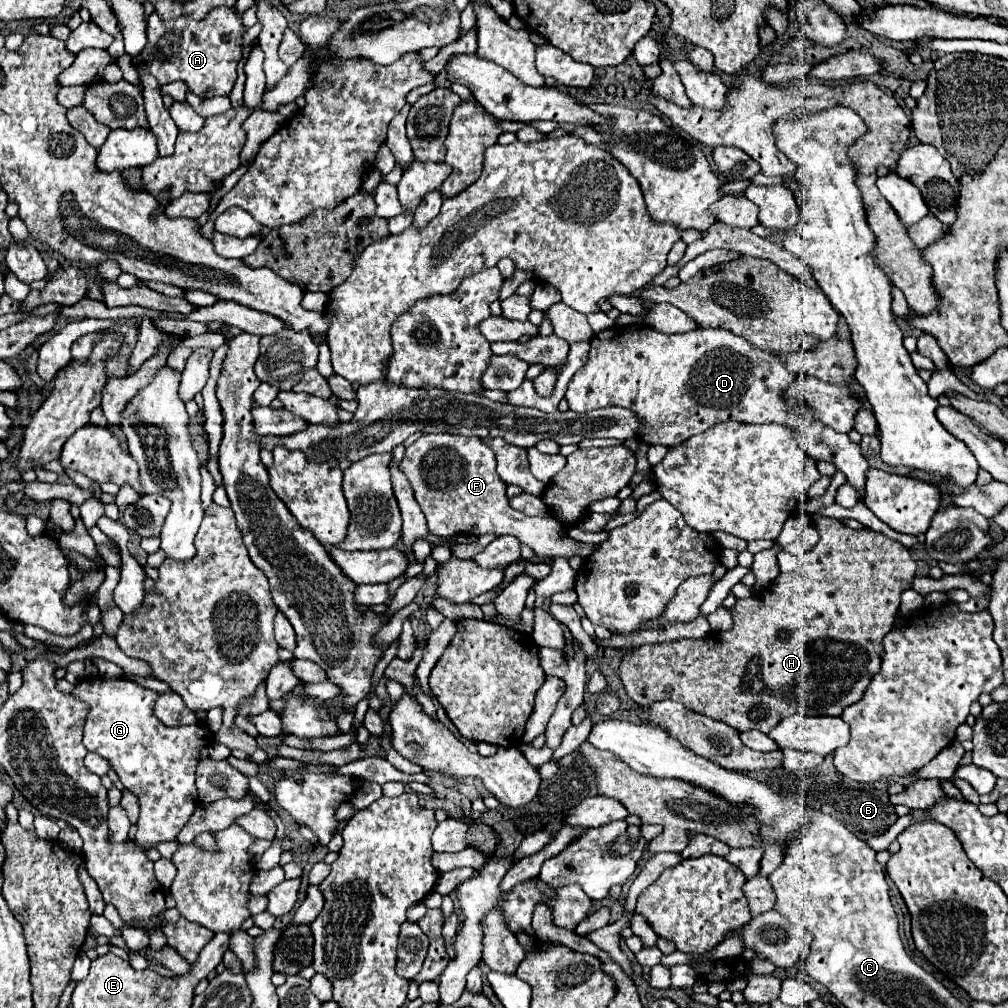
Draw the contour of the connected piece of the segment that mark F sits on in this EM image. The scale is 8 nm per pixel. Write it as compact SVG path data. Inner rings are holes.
M423 434L405 450L399 470L411 482L415 500L427 518L427 526L437 536L455 534L511 534L529 546L537 556L581 556L587 560L597 552L595 544L585 544L561 534L559 520L531 518L515 512L505 494L505 482L495 472L495 454L481 438L461 434Z

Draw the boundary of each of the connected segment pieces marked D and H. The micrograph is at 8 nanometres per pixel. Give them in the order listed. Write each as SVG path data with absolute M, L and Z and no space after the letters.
M631 324L631 326L613 326L593 336L589 358L585 366L575 372L573 380L569 382L565 398L573 412L587 412L603 406L625 406L637 412L639 418L645 418L645 424L639 430L639 440L647 444L661 444L667 448L677 446L687 438L707 430L715 422L725 422L725 420L753 422L753 424L775 422L775 424L791 426L797 434L801 448L805 448L805 452L811 454L815 460L833 462L837 470L845 474L847 484L857 490L859 502L863 502L869 464L861 454L859 444L851 442L847 434L839 434L833 428L827 428L811 420L811 412L799 412L799 408L795 408L795 412L787 412L787 406L783 404L779 392L787 388L791 380L797 380L797 376L791 376L775 354L755 348L751 342L733 334L731 330L695 328L685 334L661 334L651 328L645 328L643 324Z
M813 516L811 518L815 530L819 532L819 542L799 558L799 566L789 572L789 574L781 574L777 576L777 580L767 588L761 590L757 594L753 594L751 598L745 600L737 600L735 606L729 610L733 616L733 628L729 632L713 632L701 640L673 640L673 642L663 642L663 644L647 644L637 648L631 656L625 656L621 666L619 666L619 678L627 690L627 696L641 704L653 704L659 700L675 700L681 702L687 710L693 710L697 714L709 716L713 720L721 720L725 724L729 724L731 728L739 728L741 732L745 730L761 730L761 732L769 732L771 728L775 728L775 724L779 724L781 718L793 716L793 714L805 714L805 716L841 716L843 708L855 704L857 700L861 700L865 688L869 686L871 678L879 672L881 668L881 654L883 654L883 638L885 634L891 630L897 610L899 610L899 600L903 590L911 588L913 576L915 576L915 562L909 554L909 550L899 544L897 540L887 538L881 532L863 528L863 530L853 530L849 526L845 526L841 520L835 518L827 518L827 516Z

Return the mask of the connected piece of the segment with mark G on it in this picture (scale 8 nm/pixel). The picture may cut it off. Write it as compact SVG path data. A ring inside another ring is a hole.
M87 678L75 684L71 694L91 708L83 726L85 748L107 758L123 786L139 798L141 816L135 842L151 848L149 844L175 840L197 804L197 748L211 744L213 732L201 724L181 728L165 726L153 714L159 694L139 686L135 680Z

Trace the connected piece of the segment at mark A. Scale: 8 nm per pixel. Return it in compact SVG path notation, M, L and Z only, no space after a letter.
M219 8L207 20L195 22L187 18L161 22L155 14L149 16L149 38L141 50L139 70L155 76L159 84L185 82L197 96L229 96L237 80L237 62L241 60L243 26L233 8Z

